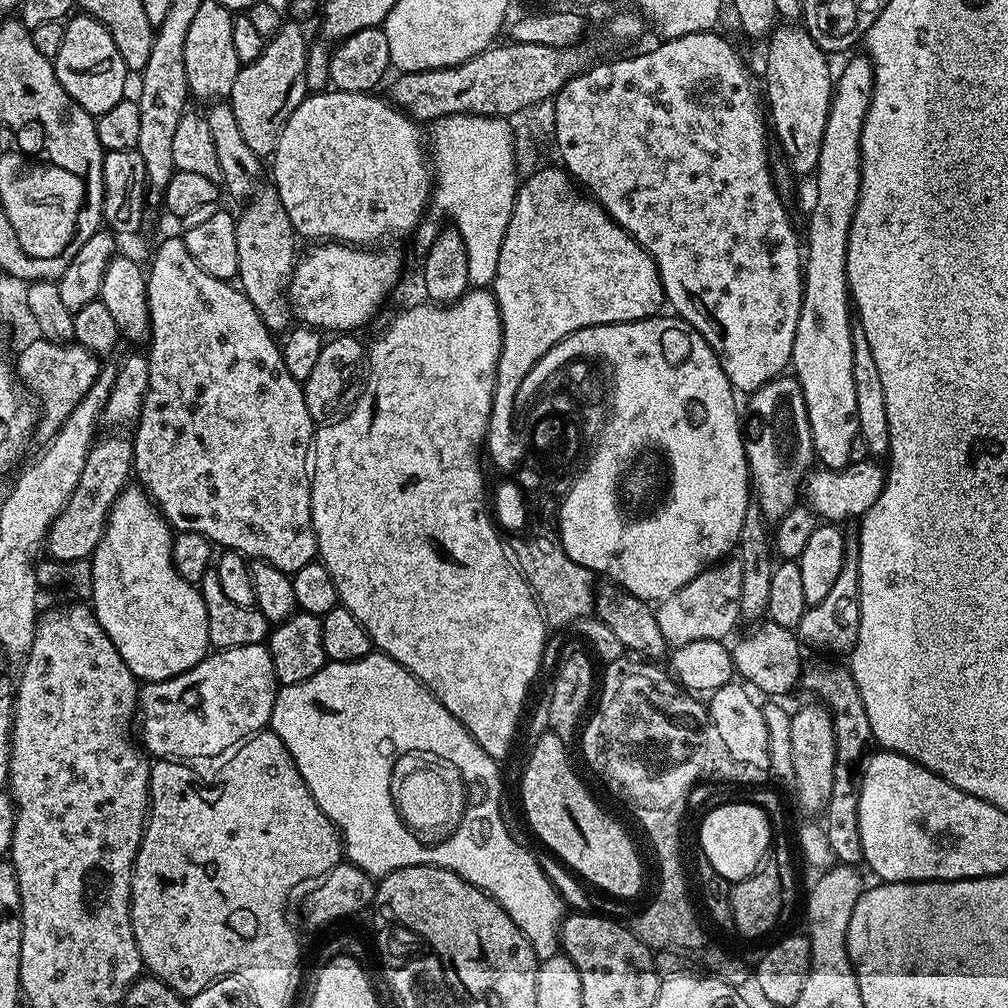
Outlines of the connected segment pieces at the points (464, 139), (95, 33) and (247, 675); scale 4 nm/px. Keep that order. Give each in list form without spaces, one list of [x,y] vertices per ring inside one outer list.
[[[443,116],[431,125],[430,160],[434,165],[434,204],[452,215],[451,223],[465,243],[468,283],[491,287],[498,254],[514,210],[518,169],[512,125],[503,116]]]
[[[76,14],[64,24],[62,50],[58,50],[54,63],[58,82],[62,82],[66,94],[70,94],[70,98],[74,98],[74,102],[78,102],[78,106],[93,118],[106,114],[106,110],[118,106],[118,102],[125,99],[124,87],[130,79],[128,67],[122,54],[118,54],[118,46],[114,46],[114,38],[106,26],[93,16]]]
[[[267,643],[213,651],[198,666],[169,680],[145,683],[139,689],[138,736],[143,751],[152,758],[179,758],[184,762],[195,761],[195,756],[223,757],[249,736],[269,727],[277,691],[278,681]]]

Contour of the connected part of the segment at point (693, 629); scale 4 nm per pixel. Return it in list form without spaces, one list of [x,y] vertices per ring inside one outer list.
[[[728,558],[705,568],[682,590],[670,594],[655,605],[658,630],[669,646],[679,646],[699,640],[724,640],[732,632],[736,620],[741,619],[742,566],[739,559]]]

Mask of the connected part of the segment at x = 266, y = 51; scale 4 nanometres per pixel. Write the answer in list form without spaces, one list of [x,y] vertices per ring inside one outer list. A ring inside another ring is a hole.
[[[284,22],[274,35],[267,37],[259,62],[241,67],[230,103],[234,110],[234,122],[246,138],[246,146],[261,158],[271,157],[276,150],[276,140],[282,134],[284,123],[294,114],[304,97],[309,95],[307,84],[307,56],[309,41],[304,41],[304,32],[299,23]],[[264,64],[272,64],[272,72]]]

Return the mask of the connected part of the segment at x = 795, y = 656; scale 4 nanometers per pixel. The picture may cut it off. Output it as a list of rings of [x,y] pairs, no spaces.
[[[769,619],[757,623],[753,628],[756,629],[749,636],[744,636],[736,645],[734,643],[731,645],[735,675],[751,685],[757,693],[760,691],[768,696],[784,696],[802,680],[802,663],[800,664],[802,641],[793,629],[778,626]]]

